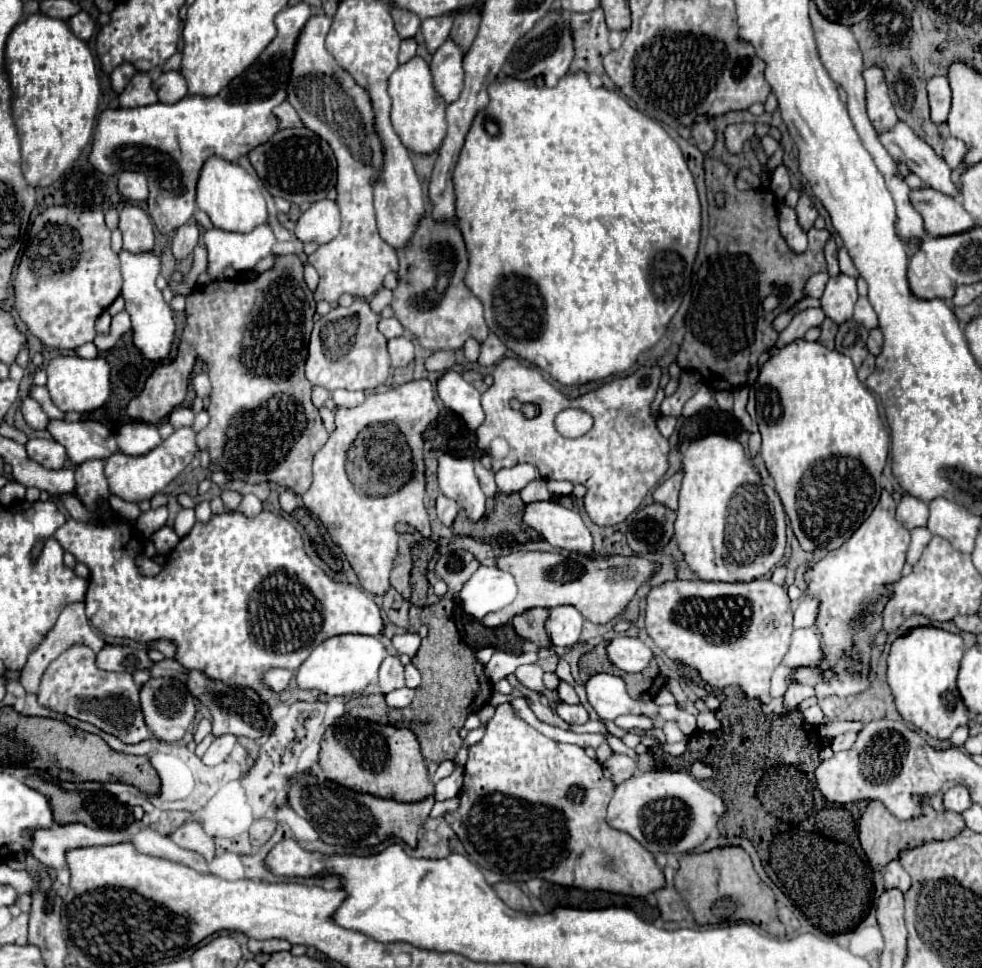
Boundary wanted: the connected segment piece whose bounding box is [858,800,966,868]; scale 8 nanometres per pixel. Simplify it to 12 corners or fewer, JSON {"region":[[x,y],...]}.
{"region":[[882,802],[864,810],[860,844],[880,868],[900,848],[948,840],[966,828],[962,814],[898,820]]}

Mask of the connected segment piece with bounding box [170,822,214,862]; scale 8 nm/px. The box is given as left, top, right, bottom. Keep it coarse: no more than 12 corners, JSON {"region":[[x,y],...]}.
{"region":[[198,822],[182,824],[170,838],[182,848],[214,858],[214,840]]}

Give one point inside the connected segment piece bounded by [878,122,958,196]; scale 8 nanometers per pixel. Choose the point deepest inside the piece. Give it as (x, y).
(904, 146)

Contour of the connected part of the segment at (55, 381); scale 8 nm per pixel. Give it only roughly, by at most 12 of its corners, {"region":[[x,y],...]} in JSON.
{"region":[[96,356],[48,362],[48,390],[64,412],[110,396],[110,364]]}

